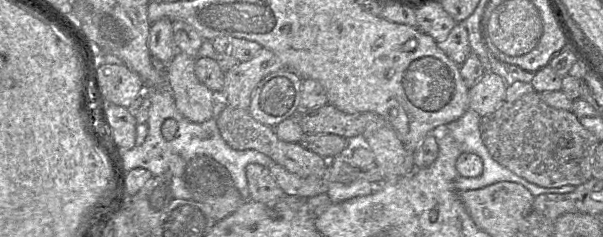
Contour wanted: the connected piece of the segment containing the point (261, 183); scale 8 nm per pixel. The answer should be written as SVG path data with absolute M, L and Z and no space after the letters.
M248 164L245 168L250 200L274 205L285 194L267 167Z

